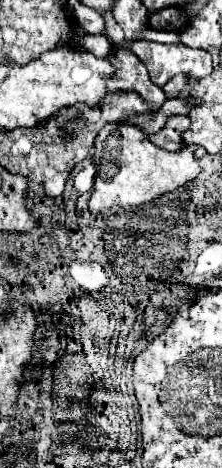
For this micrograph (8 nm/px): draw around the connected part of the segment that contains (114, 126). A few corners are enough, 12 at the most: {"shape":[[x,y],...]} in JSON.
{"shape":[[137,126],[95,138],[89,212],[141,206],[193,178],[195,146],[167,152]]}

